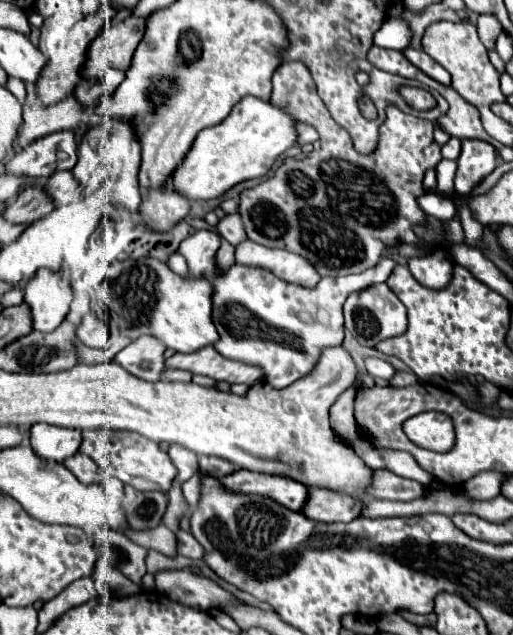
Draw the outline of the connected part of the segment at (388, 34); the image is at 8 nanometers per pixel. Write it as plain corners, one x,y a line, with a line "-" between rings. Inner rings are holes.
393,17
393,21
385,21
381,25
381,29
375,33
373,45
377,45
377,47
395,45
389,49
405,49
409,45
409,39
411,39
411,31
409,31
407,23
401,17

